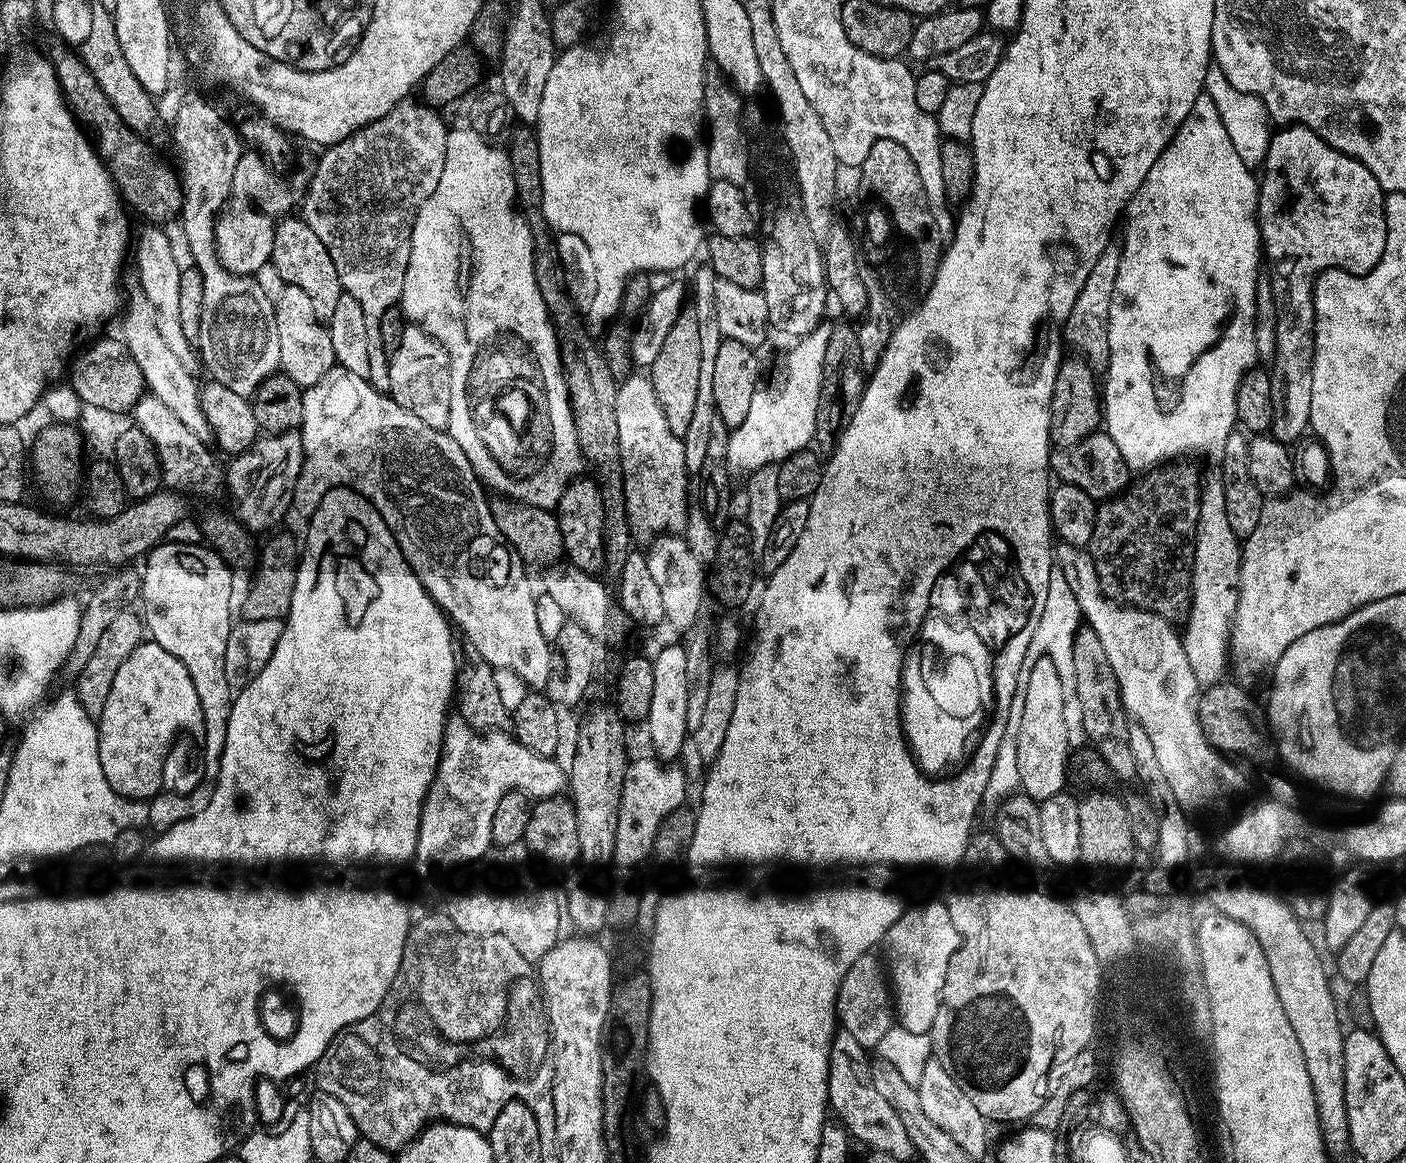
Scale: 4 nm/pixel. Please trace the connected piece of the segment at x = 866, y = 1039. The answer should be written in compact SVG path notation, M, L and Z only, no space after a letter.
M876 954L860 955L858 962L854 962L842 978L836 999L839 1027L849 1031L851 1037L867 1050L875 1049L886 1030L894 1026L894 993L882 960L881 964Z

